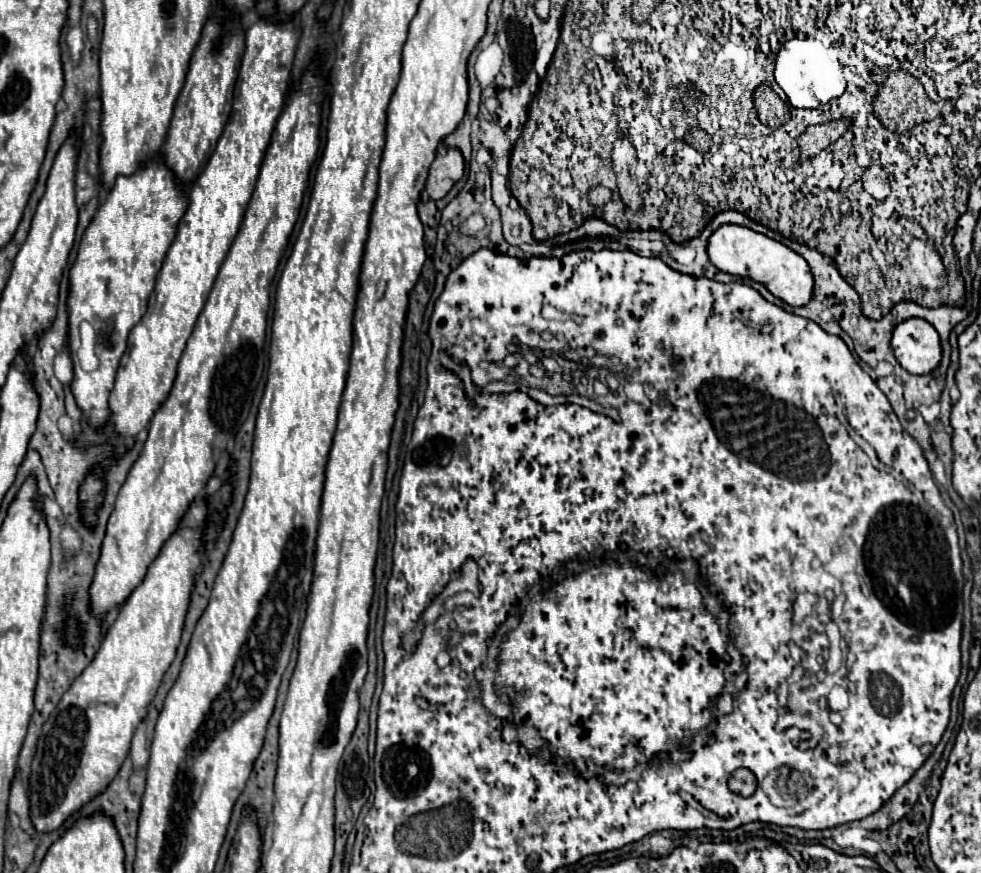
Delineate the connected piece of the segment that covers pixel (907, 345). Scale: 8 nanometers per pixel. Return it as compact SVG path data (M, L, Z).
M907 318L893 328L891 350L911 374L929 374L941 360L939 334L921 318Z

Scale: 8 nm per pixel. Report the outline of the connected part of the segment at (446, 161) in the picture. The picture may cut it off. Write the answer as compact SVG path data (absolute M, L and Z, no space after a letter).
M441 148L441 152L435 156L429 176L427 176L427 186L425 192L431 200L441 200L453 184L463 176L465 164L463 156L457 148Z

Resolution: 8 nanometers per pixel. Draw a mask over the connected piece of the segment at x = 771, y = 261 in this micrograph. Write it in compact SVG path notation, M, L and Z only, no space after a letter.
M723 224L709 236L707 256L717 270L727 274L737 274L743 278L753 278L761 282L775 298L781 298L789 306L805 306L811 298L813 282L805 258L765 234L753 232L737 224Z

